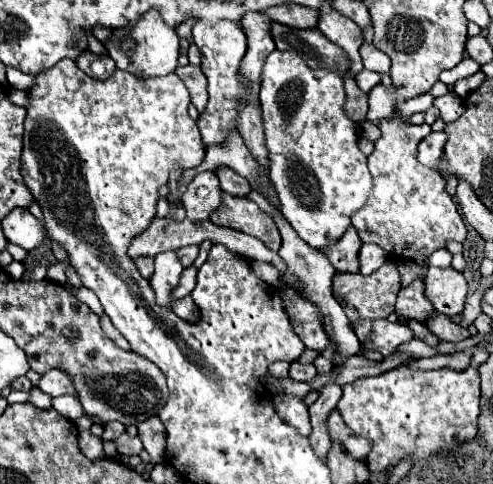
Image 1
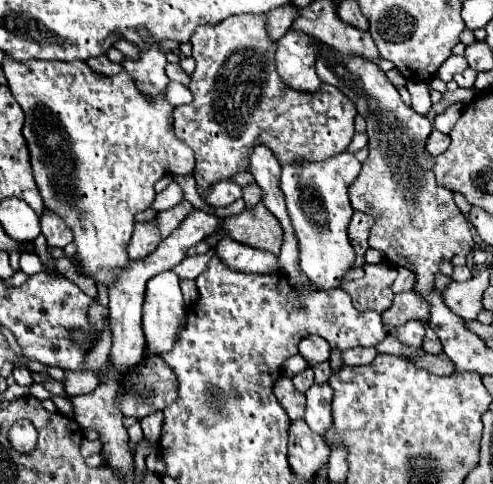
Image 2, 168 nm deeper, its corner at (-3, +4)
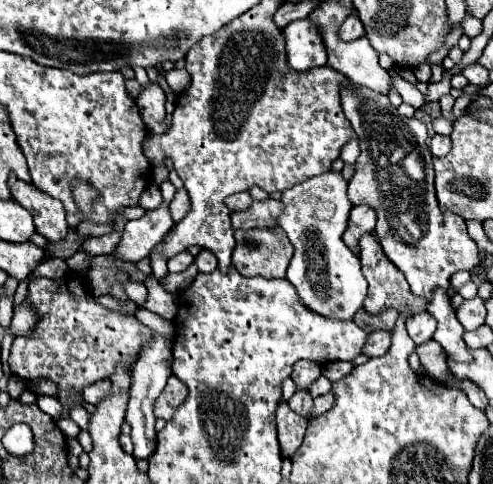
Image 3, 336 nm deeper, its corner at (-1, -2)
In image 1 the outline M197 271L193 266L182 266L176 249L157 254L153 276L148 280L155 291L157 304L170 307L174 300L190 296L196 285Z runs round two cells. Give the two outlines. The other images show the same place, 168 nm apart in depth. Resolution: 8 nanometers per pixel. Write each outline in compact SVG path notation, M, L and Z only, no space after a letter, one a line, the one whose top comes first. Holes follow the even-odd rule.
M167 249L154 257L154 272L148 281L155 291L157 304L170 307L171 289L178 284L183 269L176 249Z
M190 266L189 268L184 268L181 274L180 280L177 285L171 289L170 301L179 300L185 298L185 296L190 296L191 291L194 290L196 285L196 275L197 269Z

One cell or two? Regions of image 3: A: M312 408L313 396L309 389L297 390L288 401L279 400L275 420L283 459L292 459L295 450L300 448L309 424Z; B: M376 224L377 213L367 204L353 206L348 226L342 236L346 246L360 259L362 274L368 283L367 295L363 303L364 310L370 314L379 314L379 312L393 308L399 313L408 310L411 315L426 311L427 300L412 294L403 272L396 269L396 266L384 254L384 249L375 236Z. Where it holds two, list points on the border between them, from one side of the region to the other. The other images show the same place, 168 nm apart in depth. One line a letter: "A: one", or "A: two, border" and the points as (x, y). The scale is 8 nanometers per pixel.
A: two, border (288, 401), (287, 403), (295, 411), (308, 418)
B: two, border (374, 233), (366, 233), (359, 240), (358, 256)

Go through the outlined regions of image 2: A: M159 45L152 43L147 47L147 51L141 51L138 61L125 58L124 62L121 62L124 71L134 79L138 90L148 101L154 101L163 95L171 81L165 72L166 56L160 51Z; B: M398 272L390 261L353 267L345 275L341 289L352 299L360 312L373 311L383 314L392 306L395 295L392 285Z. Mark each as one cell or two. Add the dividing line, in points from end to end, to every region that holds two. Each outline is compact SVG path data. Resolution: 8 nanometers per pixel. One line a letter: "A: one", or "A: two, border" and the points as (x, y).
A: one
B: one

